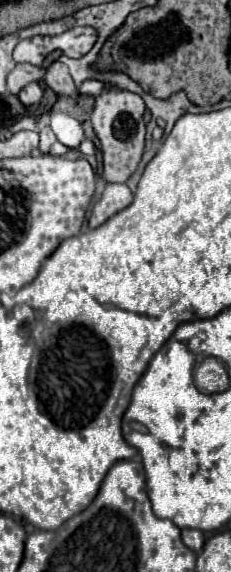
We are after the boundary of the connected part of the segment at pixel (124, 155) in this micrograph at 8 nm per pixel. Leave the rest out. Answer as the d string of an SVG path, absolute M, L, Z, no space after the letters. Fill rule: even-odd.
M106 92L104 96L96 98L92 110L92 128L100 142L102 178L106 182L126 182L134 174L146 142L146 124L142 118L144 108L142 98L132 92Z

